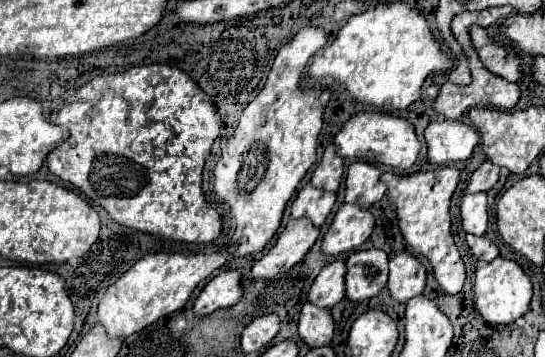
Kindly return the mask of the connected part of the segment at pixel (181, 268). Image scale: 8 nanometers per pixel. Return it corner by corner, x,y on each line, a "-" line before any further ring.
228,250
214,252
214,254
196,254
196,256
184,256
184,254
146,254
140,258
108,292
104,292
100,304
98,304
98,324
102,324
112,338
126,338
148,324
154,324
158,318
168,316
176,310
180,310
194,288
206,280
214,270
224,266
228,260

